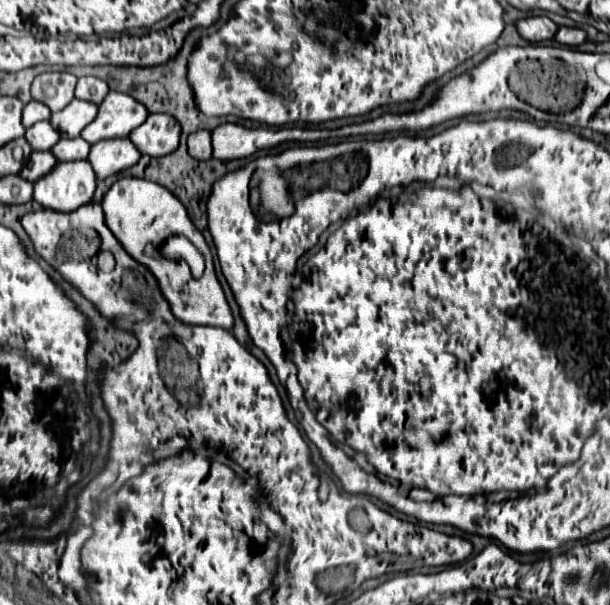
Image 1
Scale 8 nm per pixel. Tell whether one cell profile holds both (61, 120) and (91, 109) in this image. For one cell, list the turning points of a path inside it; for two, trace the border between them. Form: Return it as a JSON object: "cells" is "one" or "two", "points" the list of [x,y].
{"cells":"one","points":[[76,118]]}

